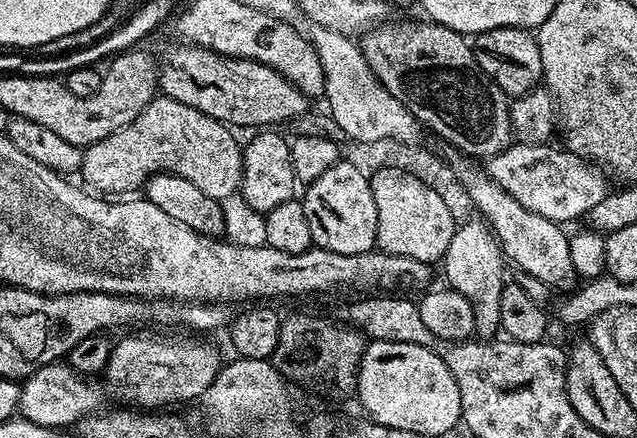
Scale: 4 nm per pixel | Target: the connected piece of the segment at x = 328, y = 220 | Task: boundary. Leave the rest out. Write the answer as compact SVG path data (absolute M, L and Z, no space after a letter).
M339 161L323 177L304 188L301 199L314 244L331 253L354 255L374 250L377 245L377 214L370 176L359 173L349 162Z

